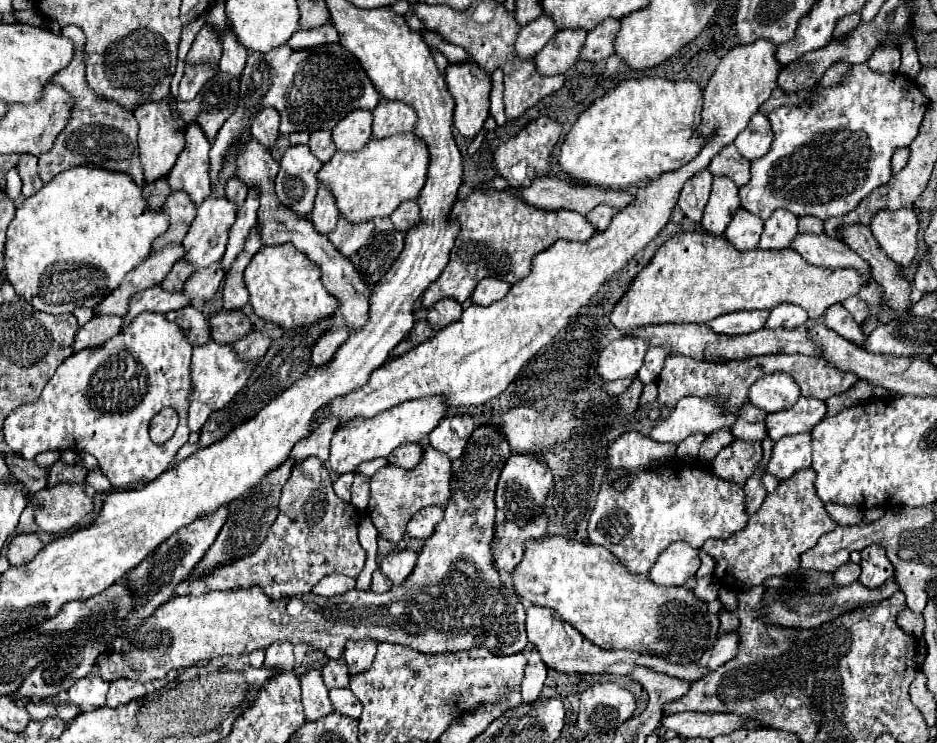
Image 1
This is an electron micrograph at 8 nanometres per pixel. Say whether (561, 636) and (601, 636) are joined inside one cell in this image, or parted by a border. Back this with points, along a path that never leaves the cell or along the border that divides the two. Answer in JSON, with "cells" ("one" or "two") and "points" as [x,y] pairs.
{"cells":"two","points":[[553,610],[557,611],[563,618],[563,621],[566,621],[567,625],[572,625],[585,639],[594,643],[597,647],[606,650],[626,650]]}

